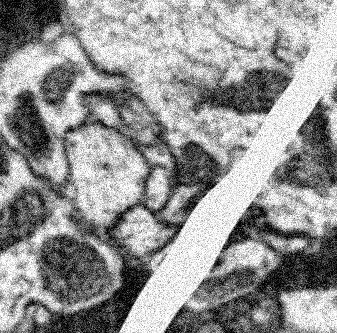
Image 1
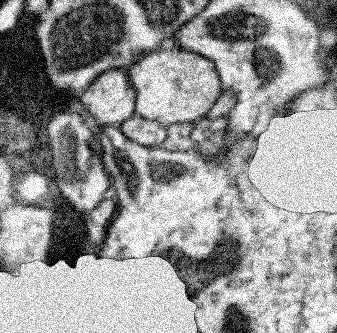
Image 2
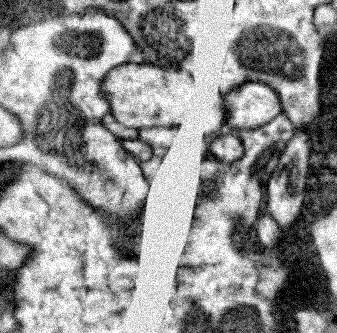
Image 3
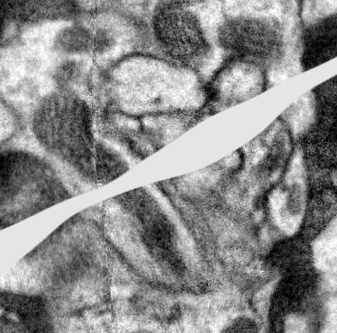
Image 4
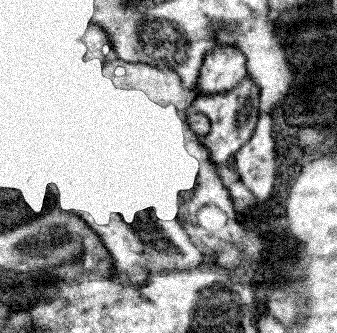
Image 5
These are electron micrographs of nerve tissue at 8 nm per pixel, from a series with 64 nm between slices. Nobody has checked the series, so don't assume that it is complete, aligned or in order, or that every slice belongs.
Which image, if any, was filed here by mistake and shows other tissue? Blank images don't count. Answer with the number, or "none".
none

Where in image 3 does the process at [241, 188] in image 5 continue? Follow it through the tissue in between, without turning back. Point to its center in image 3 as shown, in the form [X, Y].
[269, 230]

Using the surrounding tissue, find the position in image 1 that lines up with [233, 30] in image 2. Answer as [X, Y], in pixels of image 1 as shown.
[30, 114]

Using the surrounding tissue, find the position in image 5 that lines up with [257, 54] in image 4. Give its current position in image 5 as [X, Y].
[234, 45]

